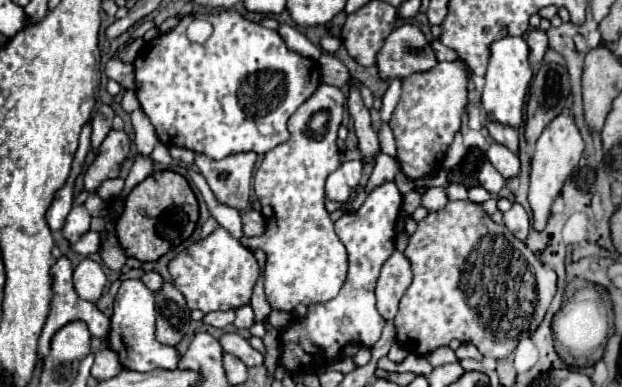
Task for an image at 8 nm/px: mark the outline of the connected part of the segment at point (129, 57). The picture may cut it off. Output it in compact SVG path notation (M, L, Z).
M142 38L136 39L127 49L125 49L120 55L120 59L127 64L132 64L138 56L138 52L144 48L144 40Z

